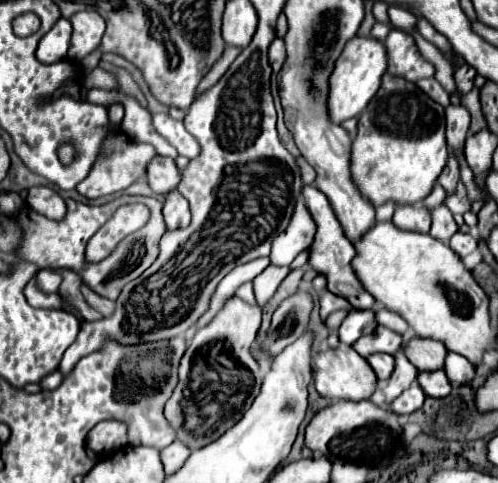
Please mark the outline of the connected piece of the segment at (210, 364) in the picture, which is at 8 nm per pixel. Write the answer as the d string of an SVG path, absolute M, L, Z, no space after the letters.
M231 297L215 319L197 331L179 365L179 383L165 405L165 419L191 451L201 449L231 429L251 407L261 389L261 371L249 347L261 325L261 309Z

